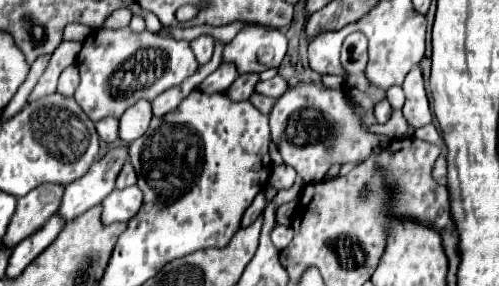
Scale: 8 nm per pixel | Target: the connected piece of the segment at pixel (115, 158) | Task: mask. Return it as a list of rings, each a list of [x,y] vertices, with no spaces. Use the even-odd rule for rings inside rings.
[[[115,147],[105,157],[101,157],[99,163],[95,163],[95,167],[91,167],[91,171],[83,175],[83,179],[67,185],[61,207],[57,211],[61,219],[65,223],[73,221],[87,209],[99,205],[115,189],[115,179],[127,157],[129,155],[125,147]]]

